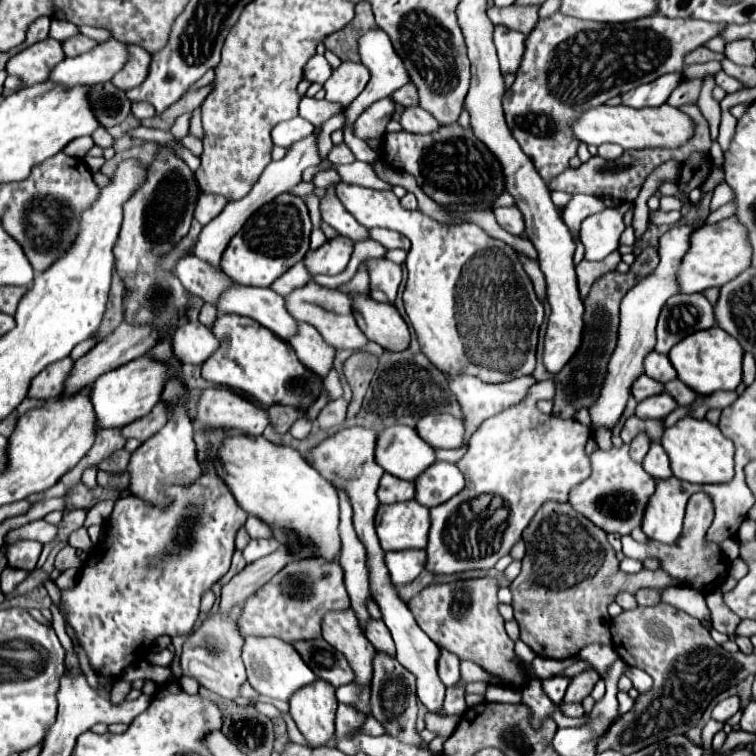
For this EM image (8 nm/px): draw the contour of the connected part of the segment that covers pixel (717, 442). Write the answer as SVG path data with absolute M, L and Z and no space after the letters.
M691 416L681 418L673 426L665 428L661 436L661 446L671 458L671 470L675 478L687 480L691 484L723 484L729 482L733 472L733 442L721 434L721 430L709 420L697 420Z

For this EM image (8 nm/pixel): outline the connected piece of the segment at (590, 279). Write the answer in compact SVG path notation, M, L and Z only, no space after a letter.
M615 250L615 252L611 252L607 258L599 260L599 262L581 260L581 262L575 266L575 270L577 270L577 282L579 282L579 294L581 294L581 298L585 298L585 296L589 294L589 290L591 290L593 282L595 282L599 276L603 276L603 274L607 274L607 272L615 270L615 266L619 264L619 260L621 260L621 254L619 254L617 250Z

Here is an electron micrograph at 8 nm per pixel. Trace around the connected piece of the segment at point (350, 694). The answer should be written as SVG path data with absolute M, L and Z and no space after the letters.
M353 684L339 686L339 688L337 688L337 700L339 700L339 702L357 706L357 710L361 710L361 714L367 714L367 712L365 712L365 706L369 706L369 702L359 702L359 698L357 698L355 694L357 694L357 690L353 690Z

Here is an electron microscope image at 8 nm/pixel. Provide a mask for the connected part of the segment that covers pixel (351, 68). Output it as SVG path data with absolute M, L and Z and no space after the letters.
M343 62L331 78L325 82L327 100L339 104L343 110L363 92L365 84L369 82L369 70L363 64L355 62Z

